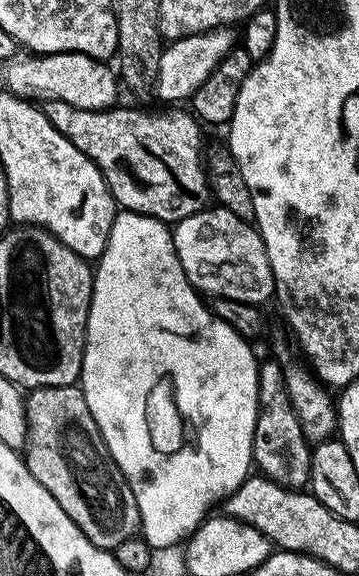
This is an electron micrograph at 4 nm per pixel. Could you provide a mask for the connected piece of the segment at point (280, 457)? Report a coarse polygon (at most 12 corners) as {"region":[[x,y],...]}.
{"region":[[262,361],[253,466],[275,484],[309,485],[311,443],[284,365]]}

